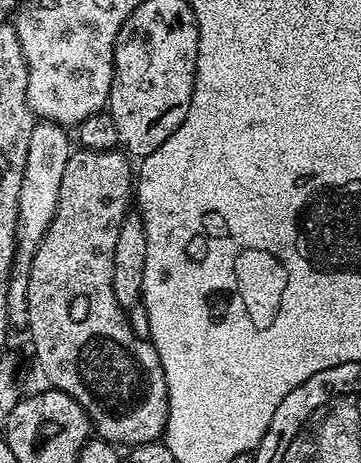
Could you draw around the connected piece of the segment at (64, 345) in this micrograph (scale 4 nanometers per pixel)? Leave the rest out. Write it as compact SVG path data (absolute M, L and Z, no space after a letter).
M77 149L70 154L67 169L63 169L63 181L59 181L59 201L55 209L55 217L31 261L29 280L27 281L27 305L29 306L29 322L27 332L33 338L33 351L37 354L37 363L45 374L50 388L62 391L71 396L74 401L87 413L92 430L102 439L114 445L136 445L138 443L158 442L165 434L165 422L169 412L169 398L167 397L167 381L163 373L163 365L159 361L159 353L154 349L149 339L135 337L129 324L126 308L115 301L115 289L111 289L111 269L115 261L115 240L119 237L119 225L123 225L126 215L131 211L131 200L135 195L135 171L129 168L130 160L120 150L90 151Z

